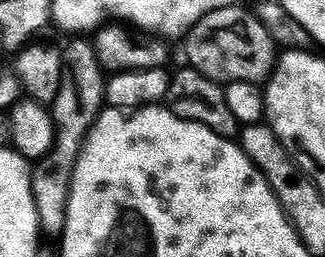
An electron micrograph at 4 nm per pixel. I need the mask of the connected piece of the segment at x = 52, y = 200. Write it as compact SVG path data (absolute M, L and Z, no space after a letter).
M71 38L67 45L62 45L63 65L61 66L61 86L57 90L54 100L49 105L51 121L55 127L55 137L51 149L31 168L31 193L33 194L33 206L37 210L39 230L44 237L62 237L65 218L67 217L67 203L69 202L69 190L71 189L71 175L73 166L79 157L79 151L87 131L93 126L93 122L99 117L104 107L103 86L105 74L99 67L95 58L95 50L92 41L87 38Z

